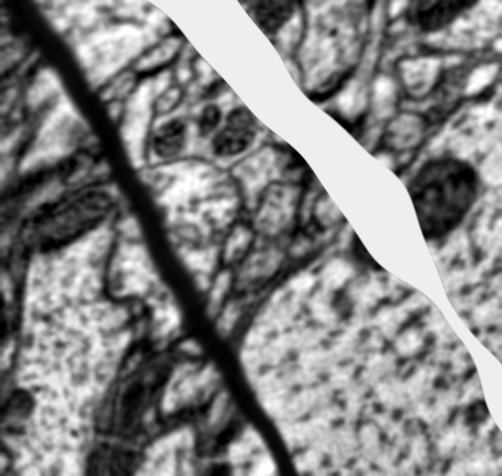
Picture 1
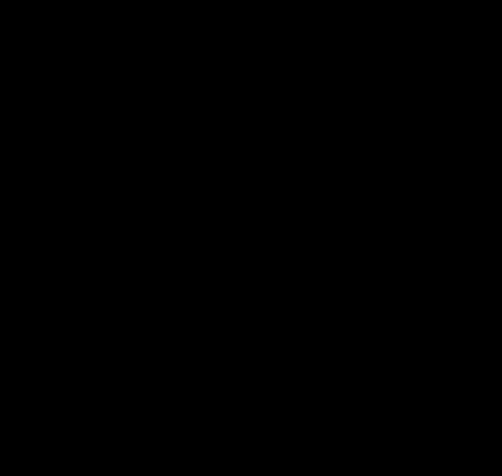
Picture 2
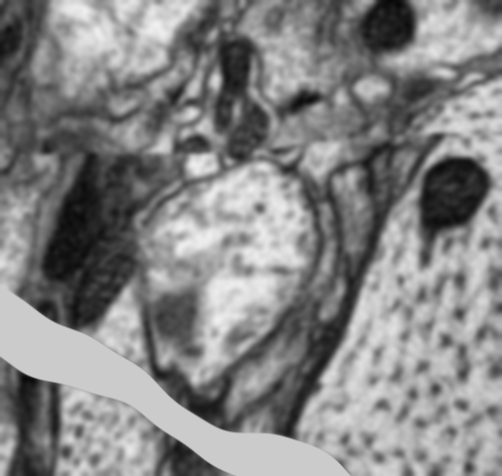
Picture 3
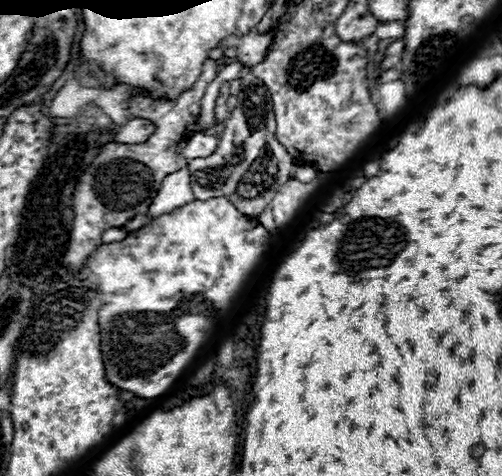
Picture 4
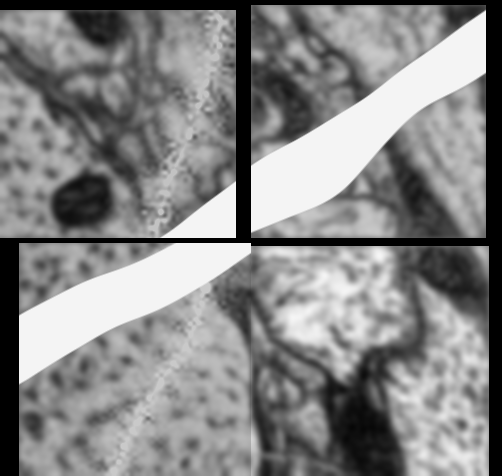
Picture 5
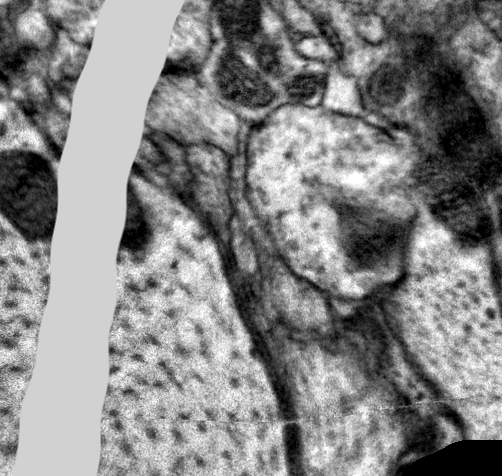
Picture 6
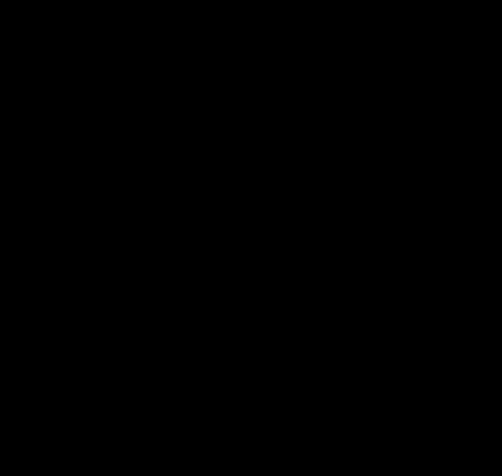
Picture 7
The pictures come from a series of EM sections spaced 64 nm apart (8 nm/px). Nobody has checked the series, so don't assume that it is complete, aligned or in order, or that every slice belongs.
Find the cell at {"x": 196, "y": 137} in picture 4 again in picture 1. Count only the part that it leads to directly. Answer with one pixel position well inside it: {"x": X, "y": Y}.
{"x": 170, "y": 100}

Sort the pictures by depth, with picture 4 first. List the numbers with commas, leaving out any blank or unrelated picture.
4, 6, 3, 1, 5

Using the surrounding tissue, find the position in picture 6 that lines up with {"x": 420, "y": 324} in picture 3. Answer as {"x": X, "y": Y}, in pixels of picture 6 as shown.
{"x": 151, "y": 306}

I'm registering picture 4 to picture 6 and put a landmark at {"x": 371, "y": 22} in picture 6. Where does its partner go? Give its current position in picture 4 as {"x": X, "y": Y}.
{"x": 138, "y": 126}

